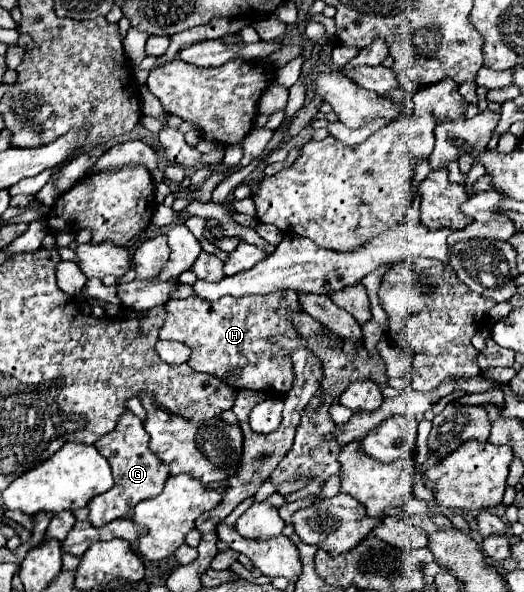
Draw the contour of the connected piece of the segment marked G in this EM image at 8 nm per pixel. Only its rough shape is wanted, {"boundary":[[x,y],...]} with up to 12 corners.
{"boundary":[[125,412],[95,442],[115,486],[89,500],[97,528],[161,494],[169,468]]}

